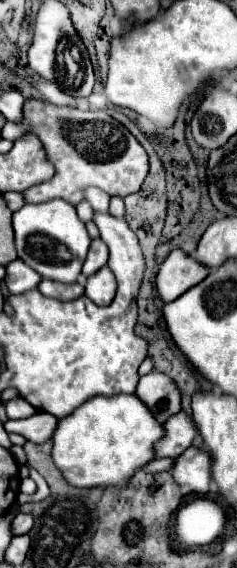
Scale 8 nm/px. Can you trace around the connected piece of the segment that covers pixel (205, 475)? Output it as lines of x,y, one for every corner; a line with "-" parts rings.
190,446
182,456
176,458
176,466
172,468
172,476
180,488
190,490
192,494
208,494
208,486
210,486
210,456
208,456
208,452
202,448

